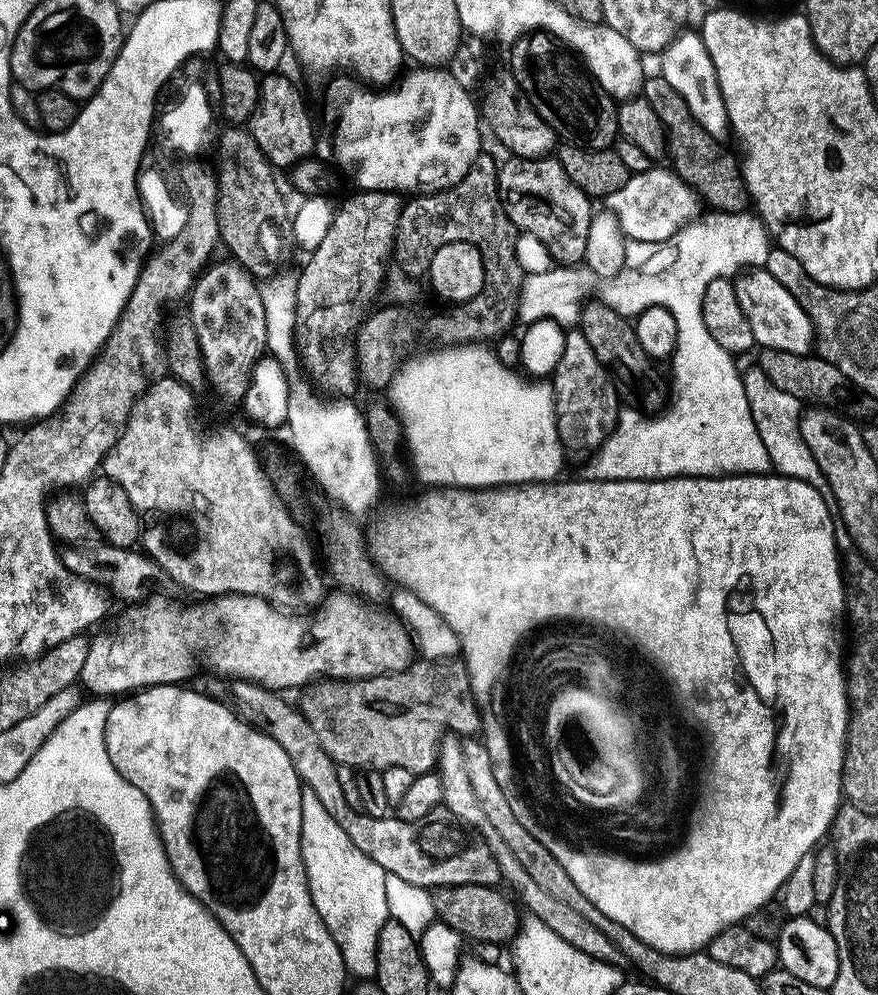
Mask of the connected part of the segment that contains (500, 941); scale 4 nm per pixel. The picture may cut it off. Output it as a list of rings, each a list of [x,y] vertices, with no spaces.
[[[472,884],[437,887],[432,892],[436,920],[452,928],[460,937],[468,939],[469,936],[472,940],[478,940],[481,945],[507,945],[515,941],[516,934],[520,931],[522,916],[521,913],[516,913],[517,905],[512,905],[500,891],[499,887]]]

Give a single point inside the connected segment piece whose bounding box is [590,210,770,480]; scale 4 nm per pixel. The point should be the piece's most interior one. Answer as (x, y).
(710, 429)

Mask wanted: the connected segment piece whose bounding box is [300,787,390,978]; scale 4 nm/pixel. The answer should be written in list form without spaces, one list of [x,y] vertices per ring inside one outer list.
[[[309,787],[302,791],[300,857],[304,859],[314,906],[340,947],[345,973],[349,977],[360,976],[356,978],[375,977],[378,934],[390,918],[386,902],[388,874],[354,846],[346,830],[328,813],[327,804]]]

